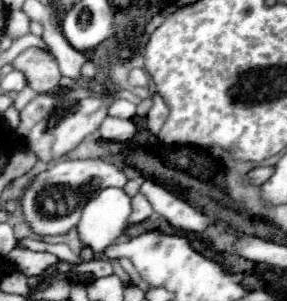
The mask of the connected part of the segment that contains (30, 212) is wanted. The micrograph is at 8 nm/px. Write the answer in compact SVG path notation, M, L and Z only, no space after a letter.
M100 158L88 160L58 160L48 170L36 174L20 198L22 216L28 228L38 236L62 236L68 234L80 220L80 202L90 198L102 188L126 184L126 176L112 164Z

